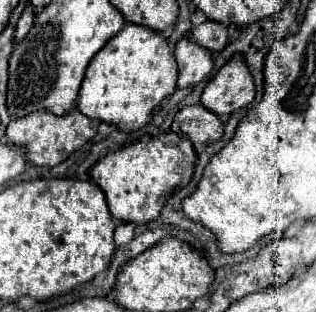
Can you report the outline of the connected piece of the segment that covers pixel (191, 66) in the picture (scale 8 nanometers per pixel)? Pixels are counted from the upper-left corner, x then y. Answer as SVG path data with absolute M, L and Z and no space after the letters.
M182 37L176 43L174 57L178 63L178 89L194 87L198 85L208 73L212 71L212 53L206 53L206 49L198 49L194 41L188 37Z

